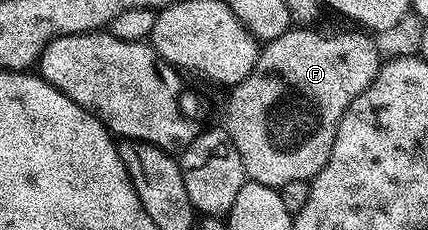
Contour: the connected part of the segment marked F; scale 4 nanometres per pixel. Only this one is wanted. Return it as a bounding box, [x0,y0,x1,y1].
[223,27,382,187]

